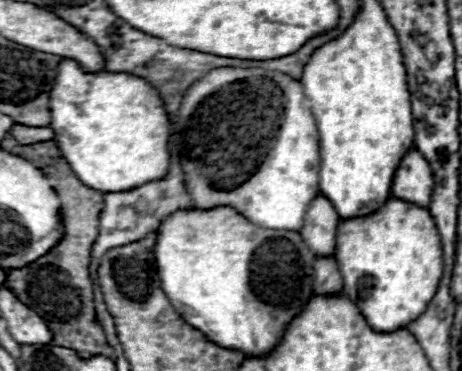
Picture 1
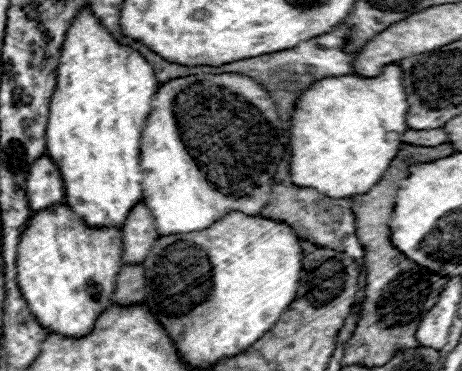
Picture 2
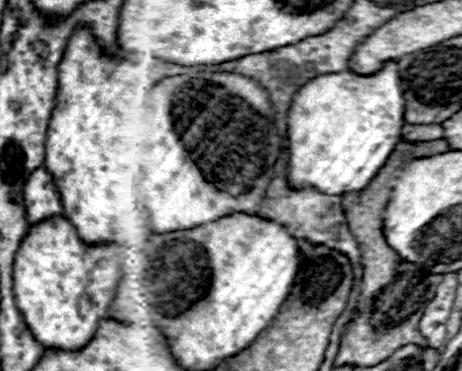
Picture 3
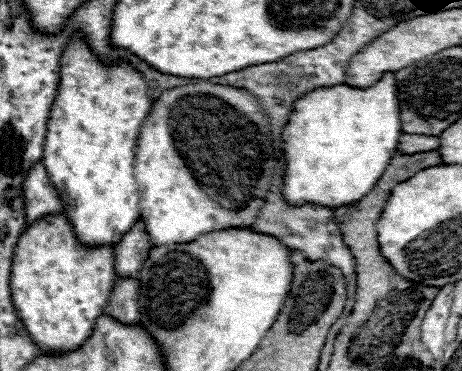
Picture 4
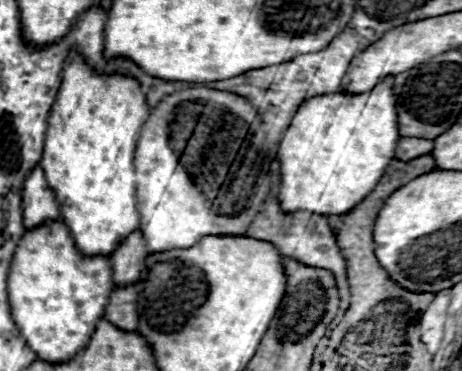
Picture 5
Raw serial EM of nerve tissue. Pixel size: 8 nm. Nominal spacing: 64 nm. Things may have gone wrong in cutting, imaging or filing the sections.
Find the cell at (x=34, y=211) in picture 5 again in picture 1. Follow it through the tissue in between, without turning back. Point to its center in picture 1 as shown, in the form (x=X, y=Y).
(x=412, y=181)

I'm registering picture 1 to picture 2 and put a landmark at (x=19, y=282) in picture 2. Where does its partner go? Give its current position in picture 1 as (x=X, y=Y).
(x=442, y=282)

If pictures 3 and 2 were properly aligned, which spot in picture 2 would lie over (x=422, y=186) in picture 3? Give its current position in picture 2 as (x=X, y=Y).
(x=422, y=193)

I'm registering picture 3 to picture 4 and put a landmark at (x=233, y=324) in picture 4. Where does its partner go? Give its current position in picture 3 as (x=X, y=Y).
(x=233, y=317)

